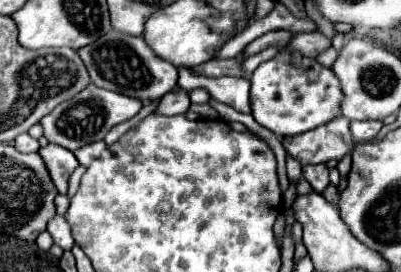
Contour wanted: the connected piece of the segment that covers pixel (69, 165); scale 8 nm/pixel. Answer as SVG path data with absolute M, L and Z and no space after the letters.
M49 143L47 147L39 149L39 155L49 171L49 177L53 181L53 185L57 187L57 191L61 195L65 195L65 185L69 179L69 173L73 173L73 169L79 165L75 155L55 143Z

